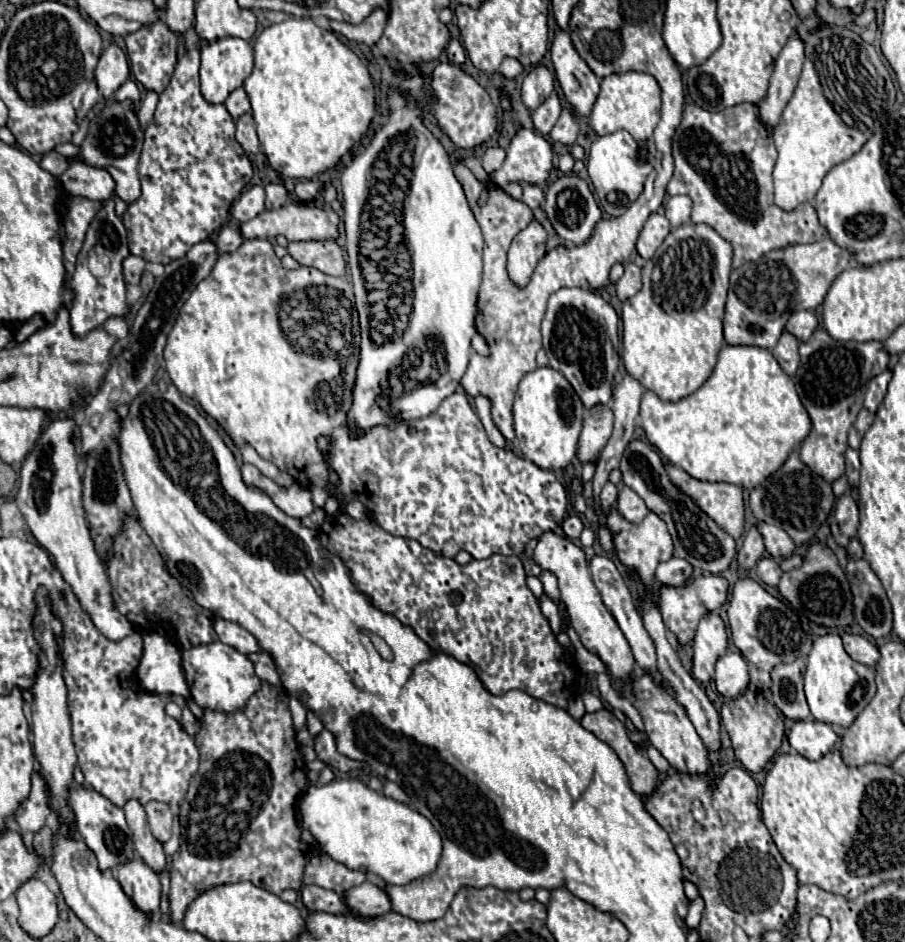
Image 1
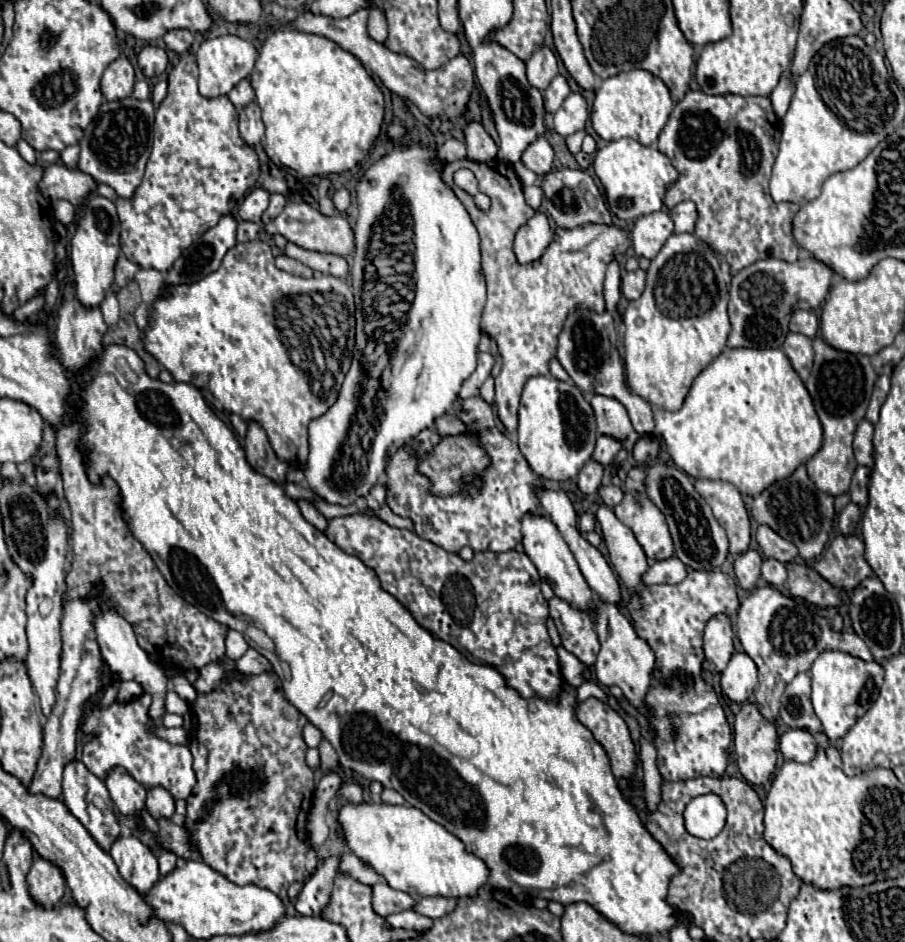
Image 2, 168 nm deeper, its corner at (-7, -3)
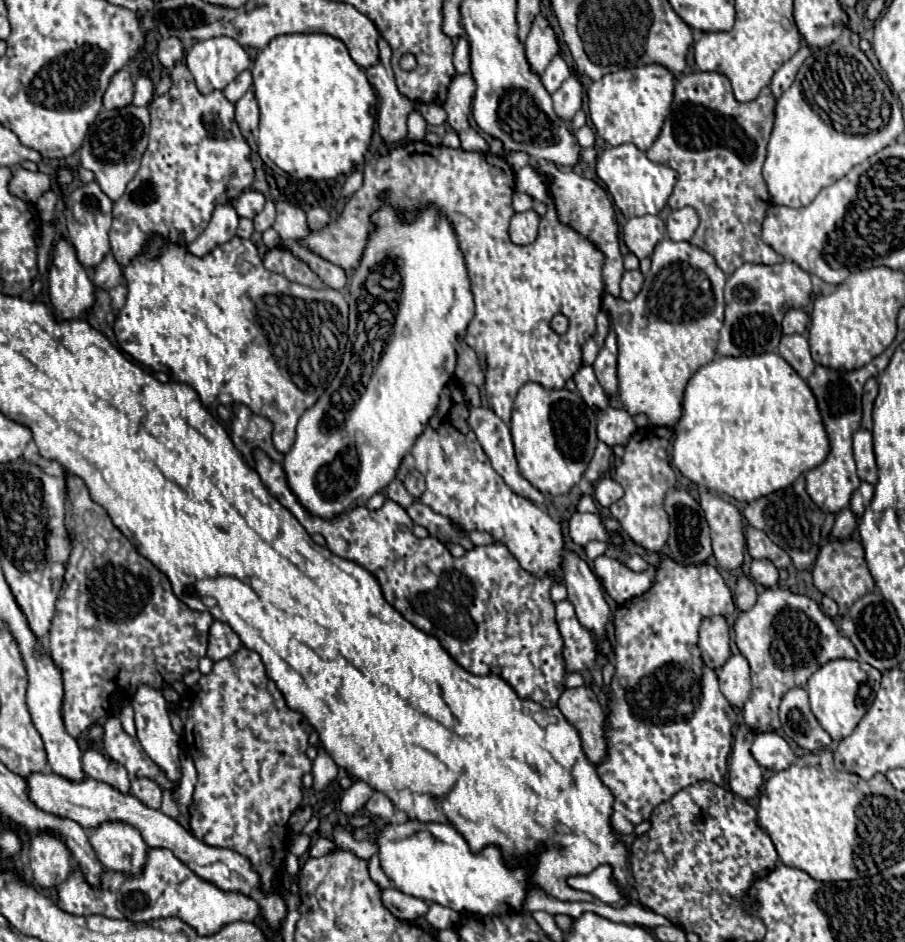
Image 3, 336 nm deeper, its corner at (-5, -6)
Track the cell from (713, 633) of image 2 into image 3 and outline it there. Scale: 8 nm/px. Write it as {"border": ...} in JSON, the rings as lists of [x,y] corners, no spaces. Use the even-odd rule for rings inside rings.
{"border":[[[712,616],[702,620],[698,646],[702,650],[702,660],[708,668],[716,670],[726,664],[726,660],[730,658],[730,634],[724,616]]]}

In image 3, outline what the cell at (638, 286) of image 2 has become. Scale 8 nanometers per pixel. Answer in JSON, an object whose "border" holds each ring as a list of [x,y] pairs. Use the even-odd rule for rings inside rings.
{"border":[[[640,270],[624,272],[622,282],[620,282],[620,296],[622,296],[622,300],[632,300],[640,292],[642,282],[644,282],[644,276],[642,276]]]}

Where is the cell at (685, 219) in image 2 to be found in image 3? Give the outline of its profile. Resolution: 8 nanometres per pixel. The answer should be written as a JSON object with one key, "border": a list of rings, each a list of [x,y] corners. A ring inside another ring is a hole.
{"border":[[[690,206],[672,210],[666,220],[666,226],[668,226],[668,238],[672,238],[676,242],[690,240],[698,228],[698,214]]]}

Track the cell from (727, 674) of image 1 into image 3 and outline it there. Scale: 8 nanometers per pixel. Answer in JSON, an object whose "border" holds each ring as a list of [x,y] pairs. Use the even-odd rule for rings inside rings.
{"border":[[[740,654],[730,656],[728,662],[722,668],[718,668],[716,672],[718,672],[718,680],[720,680],[720,690],[726,696],[726,700],[732,706],[742,708],[752,692],[748,660],[744,660],[744,656],[740,656]]]}

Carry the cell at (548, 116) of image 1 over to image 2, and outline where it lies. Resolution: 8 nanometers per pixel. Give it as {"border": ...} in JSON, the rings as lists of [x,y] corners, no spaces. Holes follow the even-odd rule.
{"border":[[[560,73],[554,77],[554,81],[550,81],[548,89],[544,91],[544,101],[546,101],[546,111],[552,115],[560,109],[560,105],[564,103],[564,99],[568,97],[570,93],[570,87],[568,87],[568,81],[566,77],[562,77]]]}

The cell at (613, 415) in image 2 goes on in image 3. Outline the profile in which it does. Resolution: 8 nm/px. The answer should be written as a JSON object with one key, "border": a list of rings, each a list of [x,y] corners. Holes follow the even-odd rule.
{"border":[[[582,366],[576,374],[574,374],[574,382],[576,382],[576,388],[580,392],[580,396],[584,398],[584,402],[594,410],[604,410],[608,408],[608,396],[604,392],[604,388],[598,384],[596,380],[596,374],[592,370],[592,366]]]}

